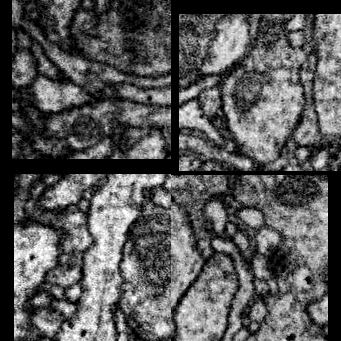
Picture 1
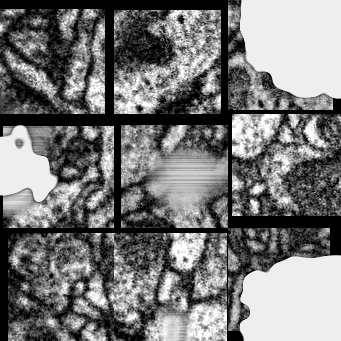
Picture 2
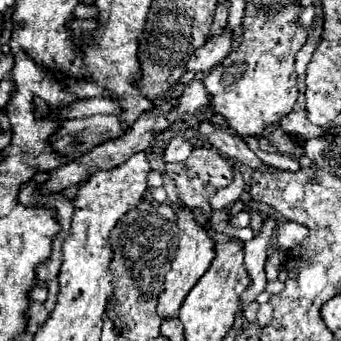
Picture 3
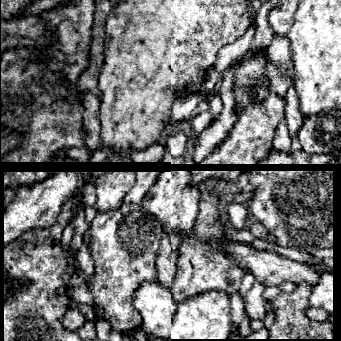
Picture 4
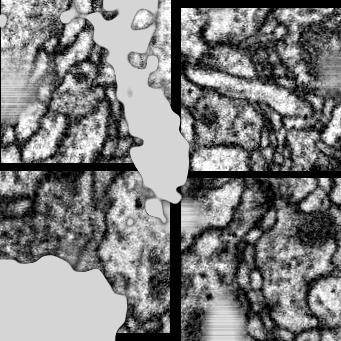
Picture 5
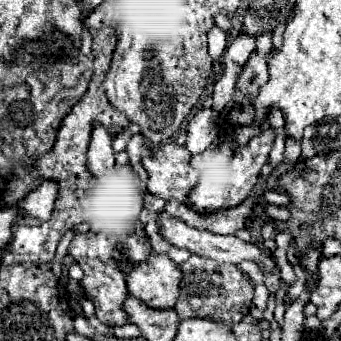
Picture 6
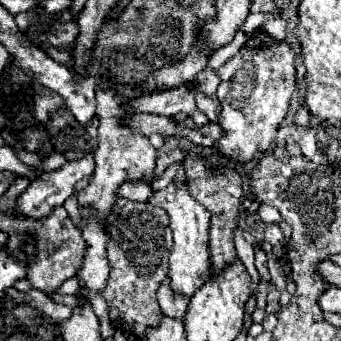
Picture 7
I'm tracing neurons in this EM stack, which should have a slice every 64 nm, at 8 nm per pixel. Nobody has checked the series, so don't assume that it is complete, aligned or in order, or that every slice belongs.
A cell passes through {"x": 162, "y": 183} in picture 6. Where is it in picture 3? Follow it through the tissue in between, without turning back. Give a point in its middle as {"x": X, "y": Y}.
{"x": 194, "y": 253}

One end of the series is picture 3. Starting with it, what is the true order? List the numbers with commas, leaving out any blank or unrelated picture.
3, 1, 7, 2, 4, 5, 6

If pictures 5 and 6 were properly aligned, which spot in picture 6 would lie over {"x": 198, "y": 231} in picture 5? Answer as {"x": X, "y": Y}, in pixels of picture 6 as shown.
{"x": 18, "y": 225}

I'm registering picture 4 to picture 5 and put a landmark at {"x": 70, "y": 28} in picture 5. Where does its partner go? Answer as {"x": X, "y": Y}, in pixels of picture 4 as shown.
{"x": 244, "y": 31}

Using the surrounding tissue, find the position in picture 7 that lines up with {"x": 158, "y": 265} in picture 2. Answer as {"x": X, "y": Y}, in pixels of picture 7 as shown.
{"x": 159, "y": 260}

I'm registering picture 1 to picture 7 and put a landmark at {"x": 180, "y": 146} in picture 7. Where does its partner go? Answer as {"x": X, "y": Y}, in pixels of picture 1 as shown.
{"x": 188, "y": 159}

